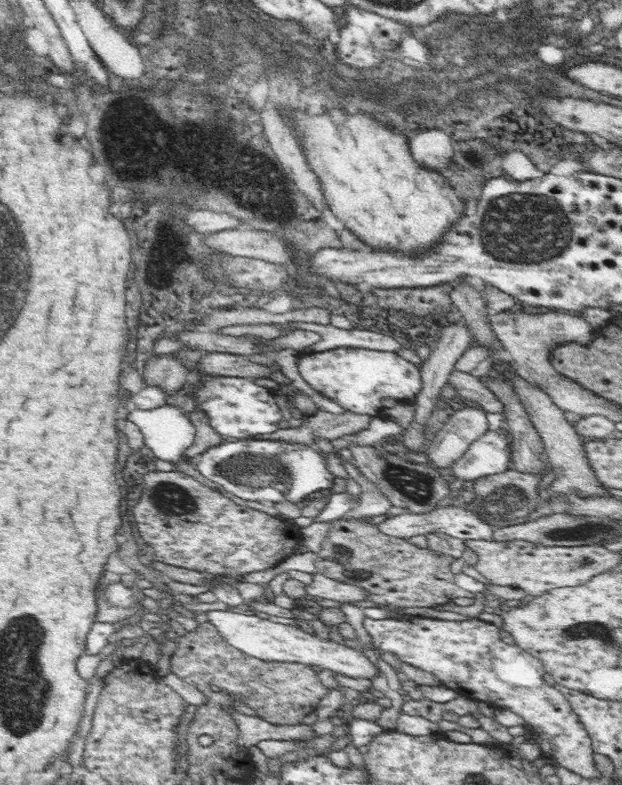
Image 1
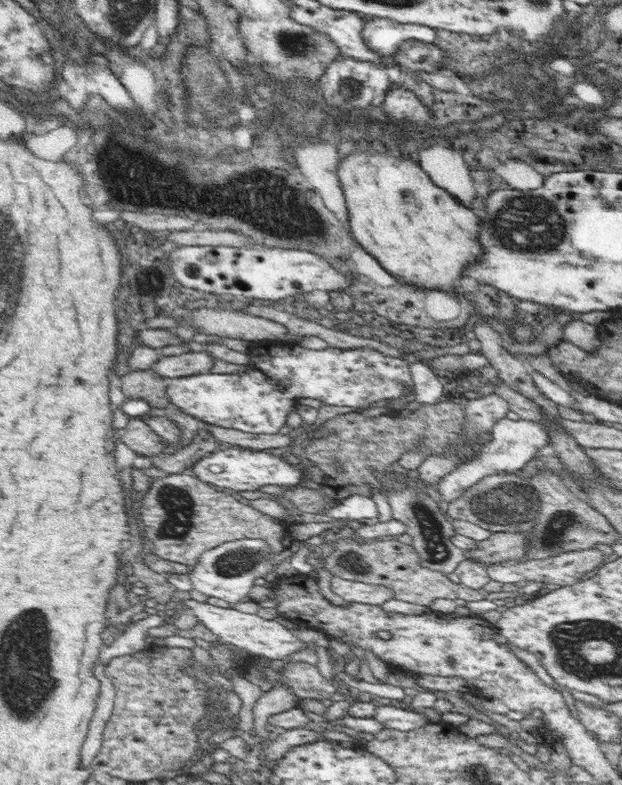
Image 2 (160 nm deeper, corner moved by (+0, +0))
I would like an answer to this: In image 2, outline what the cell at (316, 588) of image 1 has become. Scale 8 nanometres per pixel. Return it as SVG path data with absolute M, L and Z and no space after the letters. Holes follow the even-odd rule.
M337 576L331 578L331 590L350 604L380 607L386 601L395 599L394 591L384 585L371 585L360 581L344 580Z

